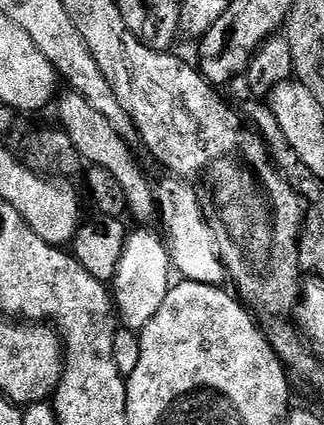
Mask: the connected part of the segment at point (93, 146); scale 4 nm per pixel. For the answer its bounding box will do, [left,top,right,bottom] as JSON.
[58,91,157,225]

